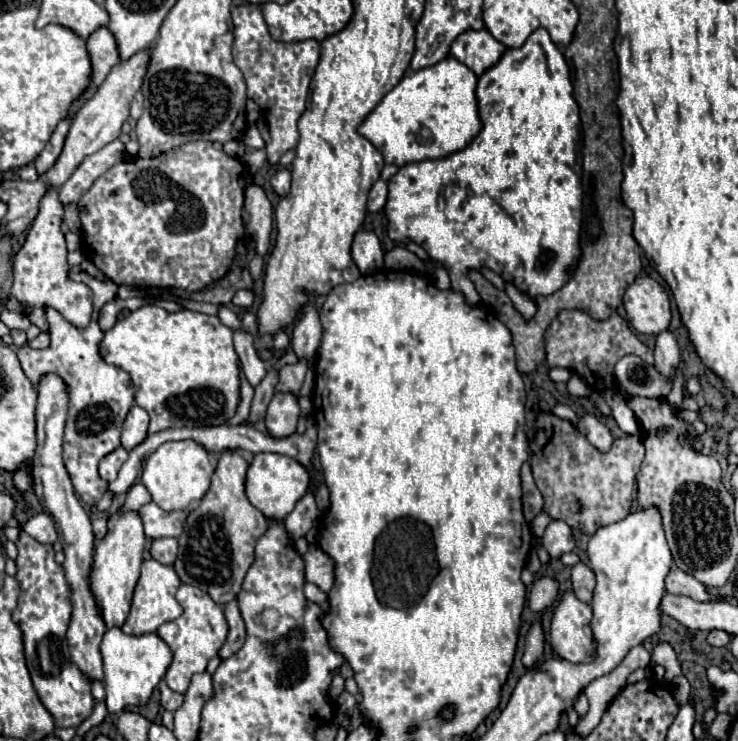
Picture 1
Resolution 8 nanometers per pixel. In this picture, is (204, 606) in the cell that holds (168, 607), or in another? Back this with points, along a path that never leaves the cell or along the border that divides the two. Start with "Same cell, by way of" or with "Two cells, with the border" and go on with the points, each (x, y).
Two cells, with the border (157, 632), (164, 623), (174, 621), (174, 619), (178, 619), (182, 615), (182, 606), (176, 601), (176, 593), (181, 584)

